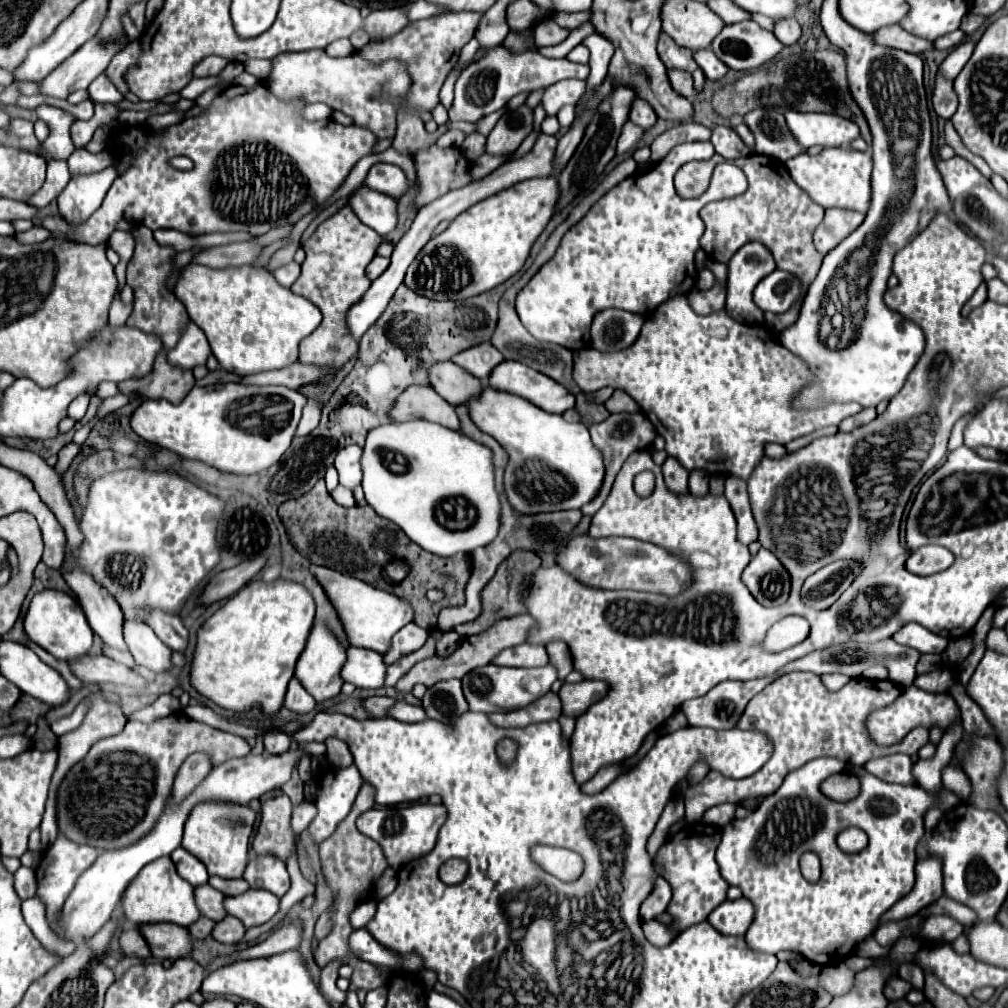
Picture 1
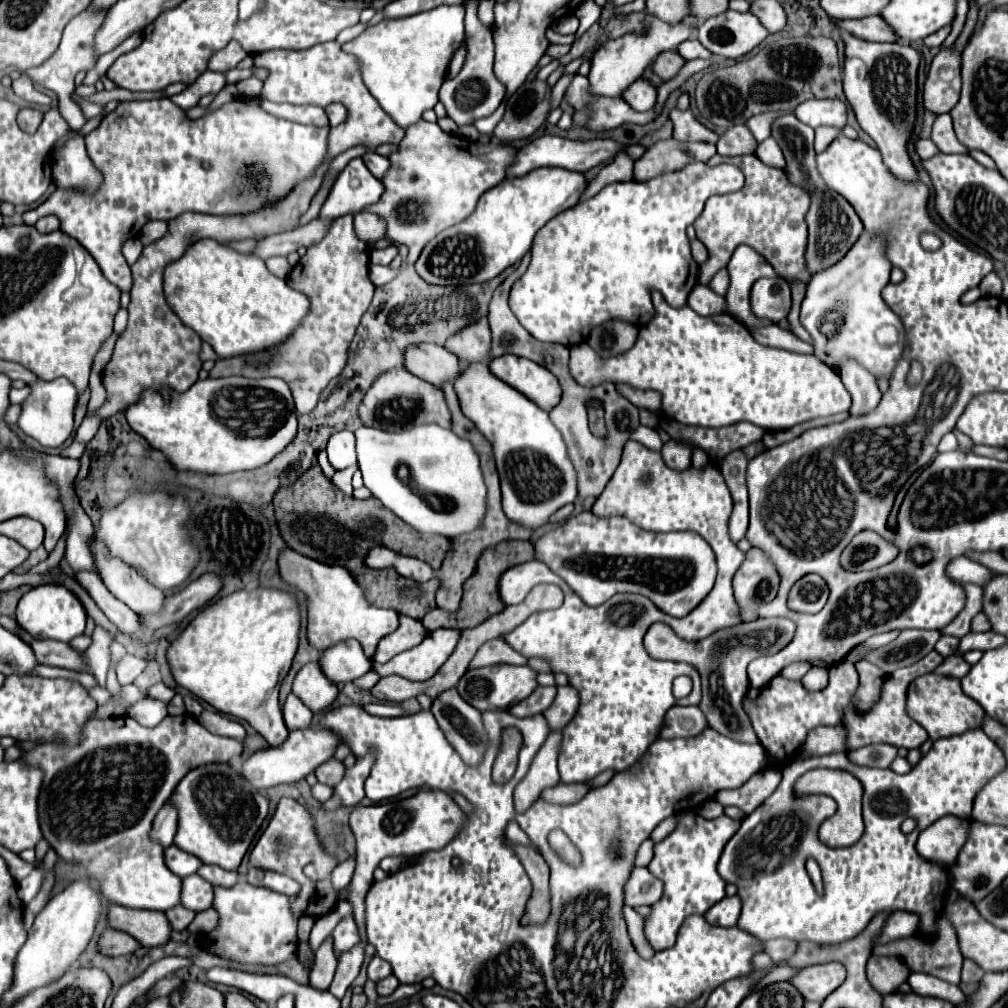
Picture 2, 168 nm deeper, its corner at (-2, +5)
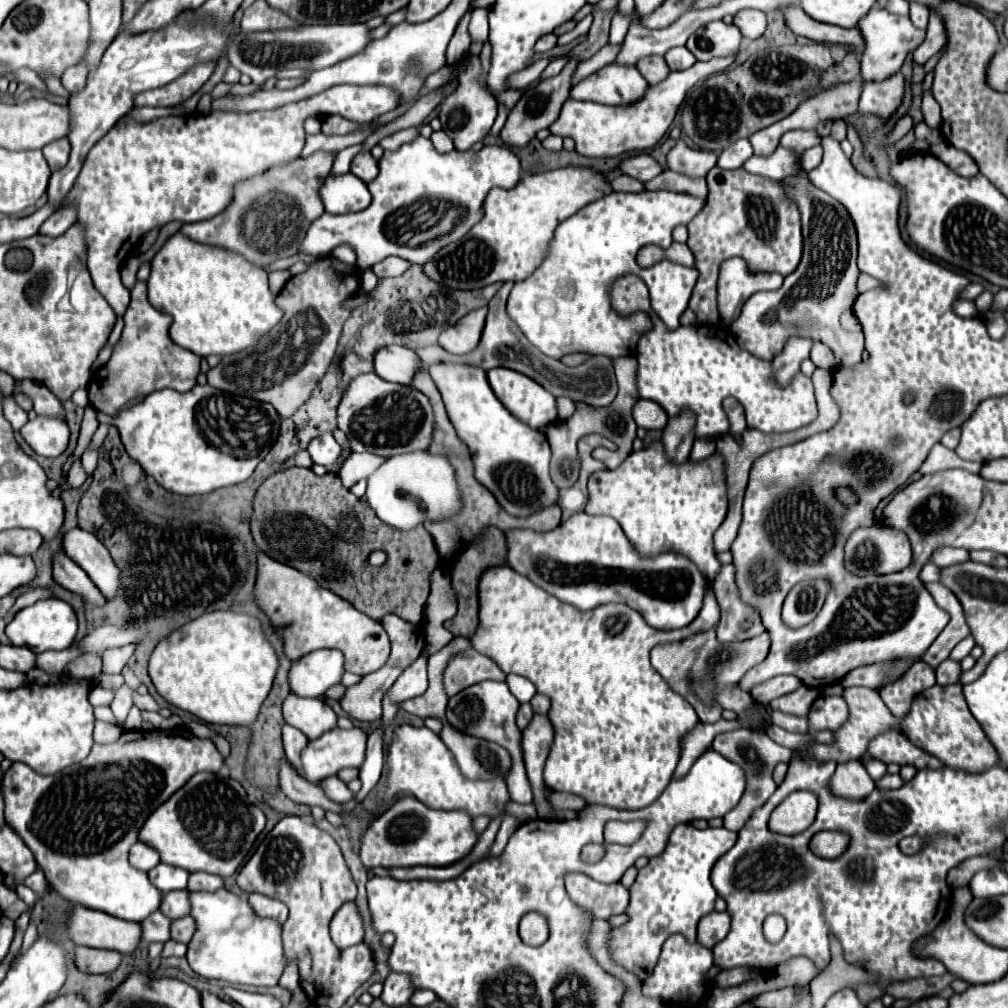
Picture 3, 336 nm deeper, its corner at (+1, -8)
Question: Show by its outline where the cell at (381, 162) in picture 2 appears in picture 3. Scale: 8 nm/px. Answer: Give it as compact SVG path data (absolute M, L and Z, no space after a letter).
M361 151L353 157L351 161L351 173L357 175L359 179L363 179L365 183L369 183L371 179L377 177L379 169L377 169L377 161L373 159L373 155L369 151Z

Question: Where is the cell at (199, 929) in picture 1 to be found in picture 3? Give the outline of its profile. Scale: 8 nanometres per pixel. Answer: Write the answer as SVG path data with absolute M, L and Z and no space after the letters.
M155 911L153 915L149 915L149 919L141 921L141 941L143 943L169 941L169 925L171 925L171 919L167 919L161 911Z

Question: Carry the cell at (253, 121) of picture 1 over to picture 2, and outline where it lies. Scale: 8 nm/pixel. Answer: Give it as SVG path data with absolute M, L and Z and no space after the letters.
M240 96L224 104L212 114L198 120L186 118L184 110L178 108L170 98L144 100L144 102L120 102L96 130L86 136L86 148L92 162L102 170L104 182L98 194L92 198L76 194L74 190L60 190L42 202L38 208L22 214L24 224L36 224L42 216L56 216L60 230L76 238L98 262L104 276L120 290L130 290L132 276L120 248L128 238L138 236L140 228L150 220L174 220L184 212L202 212L216 216L250 214L266 206L276 206L284 200L296 184L312 178L312 174L328 158L328 132L330 126L304 126L290 120L276 118Z

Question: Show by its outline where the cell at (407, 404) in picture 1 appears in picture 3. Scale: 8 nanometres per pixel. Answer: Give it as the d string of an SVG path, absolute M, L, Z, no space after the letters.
M365 373L357 375L345 389L337 407L337 427L347 435L351 451L367 451L381 457L401 455L431 445L433 409L421 391L409 385L389 383L375 373Z

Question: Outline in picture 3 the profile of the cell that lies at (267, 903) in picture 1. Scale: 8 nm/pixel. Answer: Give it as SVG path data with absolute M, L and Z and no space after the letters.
M227 889L213 893L191 893L191 917L197 923L197 935L189 941L187 961L191 969L205 979L221 979L229 983L273 987L283 969L281 927L273 919L261 919L253 913L245 895L235 895Z

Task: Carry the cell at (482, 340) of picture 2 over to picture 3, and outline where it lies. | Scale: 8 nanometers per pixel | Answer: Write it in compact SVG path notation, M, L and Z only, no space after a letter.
M479 307L477 311L465 315L465 319L461 319L461 323L447 327L439 335L439 341L441 341L439 345L453 355L465 355L465 353L473 351L481 339L485 315L487 315L487 307Z

